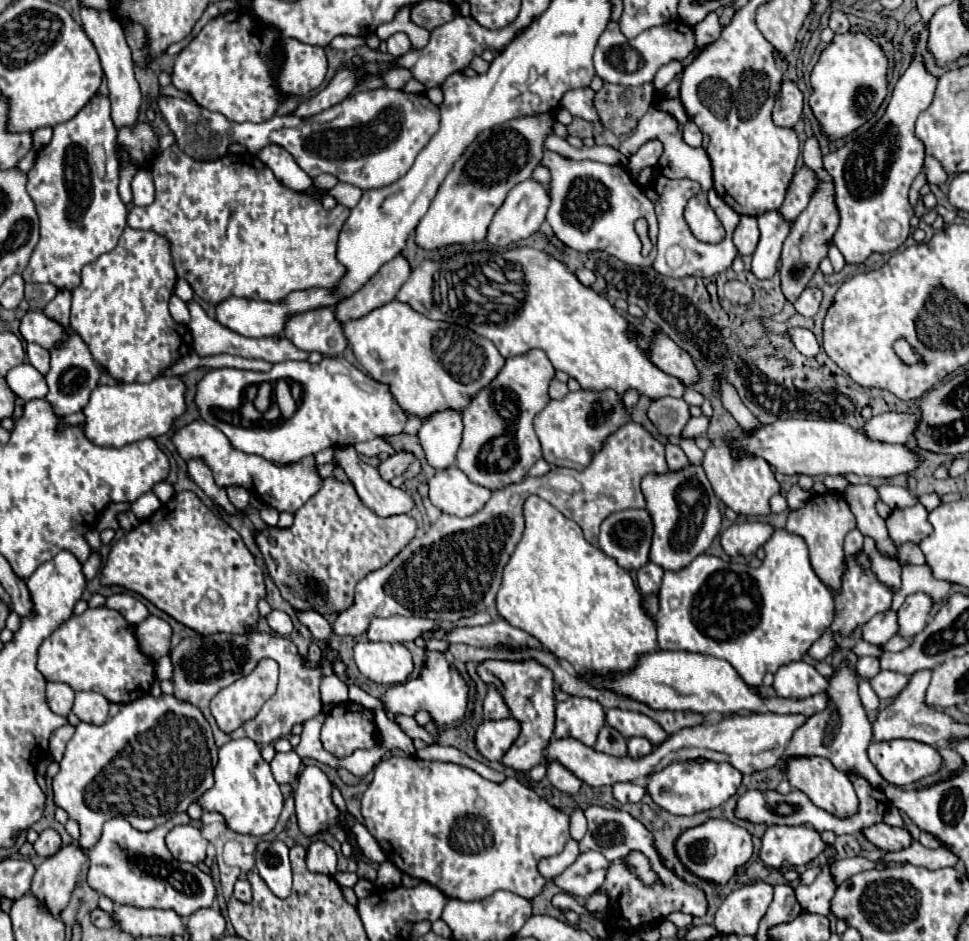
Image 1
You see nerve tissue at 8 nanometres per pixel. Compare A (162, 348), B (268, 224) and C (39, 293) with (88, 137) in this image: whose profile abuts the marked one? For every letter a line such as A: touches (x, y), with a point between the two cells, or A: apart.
A: touches (97, 259)
B: touches (127, 215)
C: touches (43, 283)

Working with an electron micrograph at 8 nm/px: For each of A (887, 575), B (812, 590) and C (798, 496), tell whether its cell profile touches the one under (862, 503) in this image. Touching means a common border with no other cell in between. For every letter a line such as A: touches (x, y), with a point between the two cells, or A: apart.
A: touches (877, 548)
B: apart
C: apart

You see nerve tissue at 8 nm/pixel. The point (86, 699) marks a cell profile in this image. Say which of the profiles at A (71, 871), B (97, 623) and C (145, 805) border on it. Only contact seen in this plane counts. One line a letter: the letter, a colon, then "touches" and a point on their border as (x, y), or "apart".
A: apart
B: touches (95, 691)
C: touches (95, 723)

